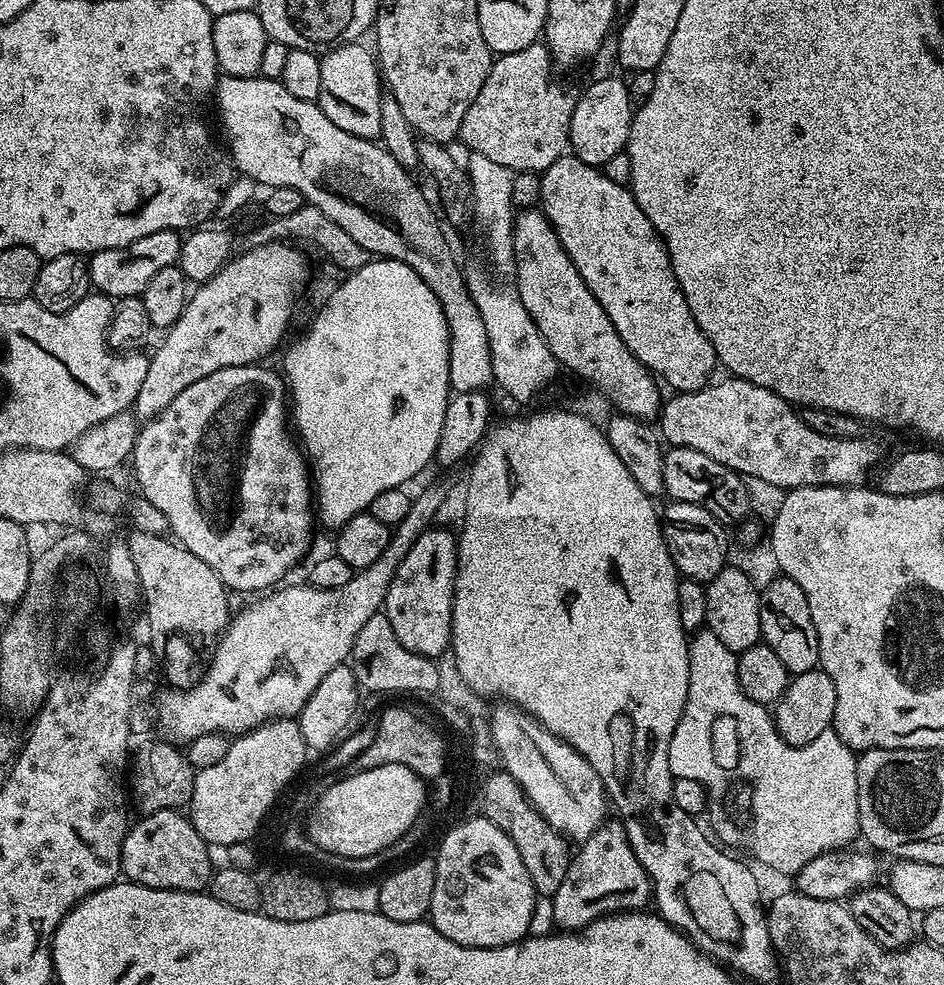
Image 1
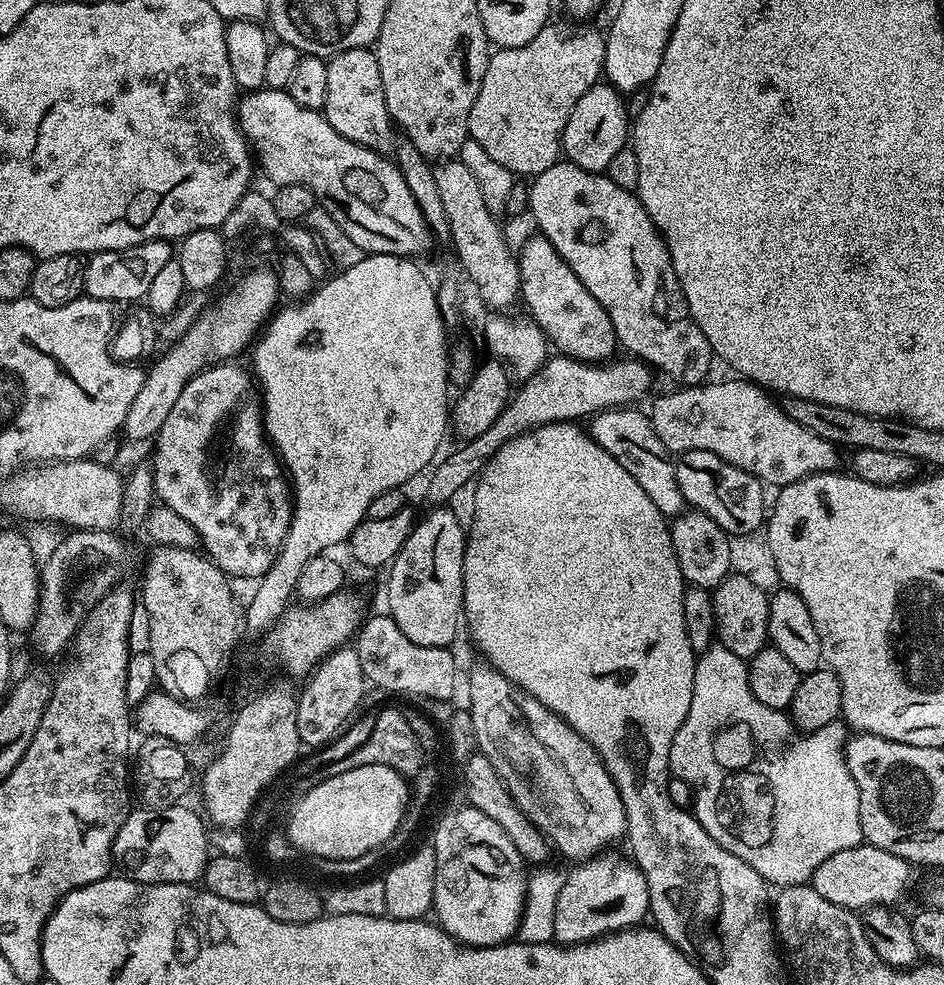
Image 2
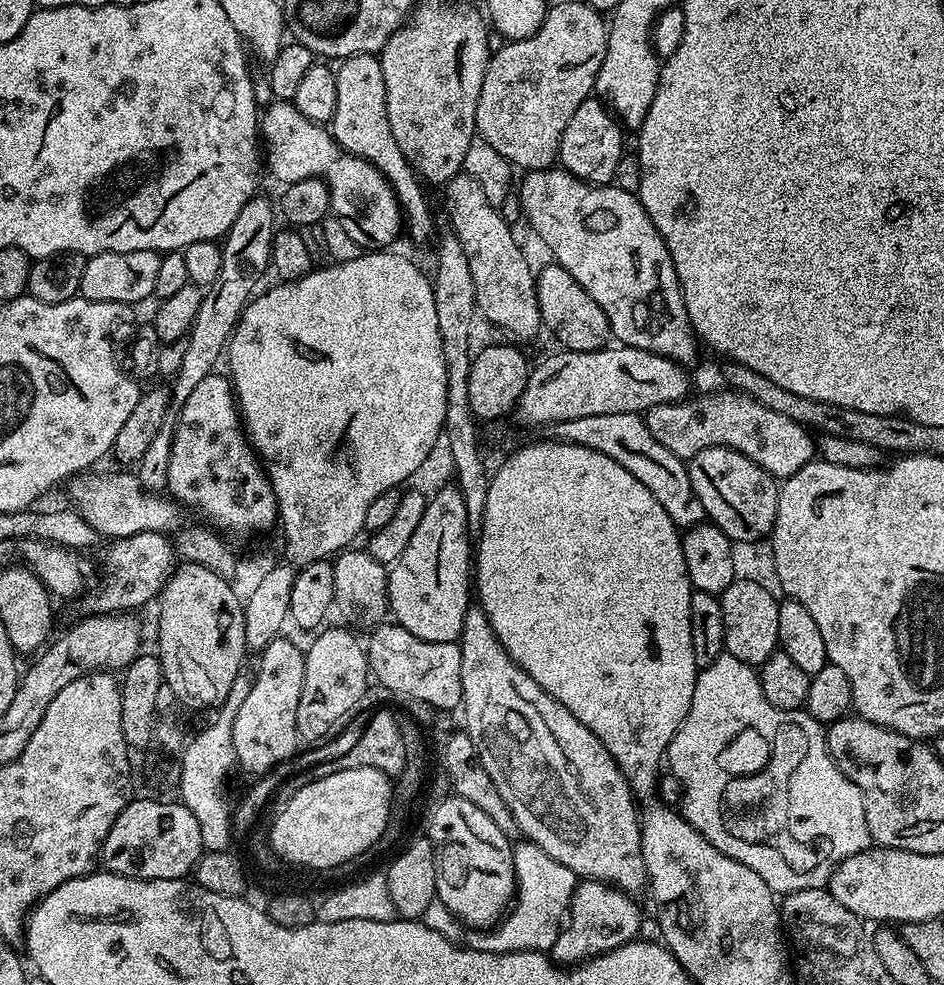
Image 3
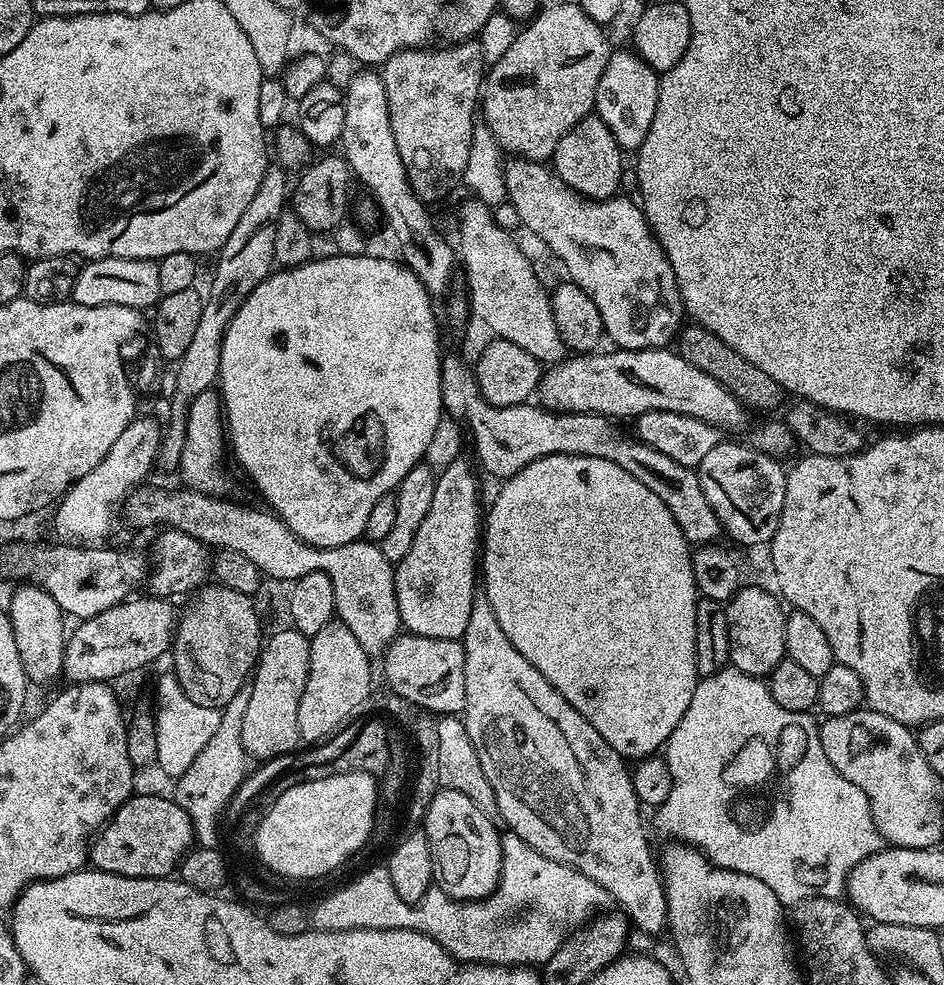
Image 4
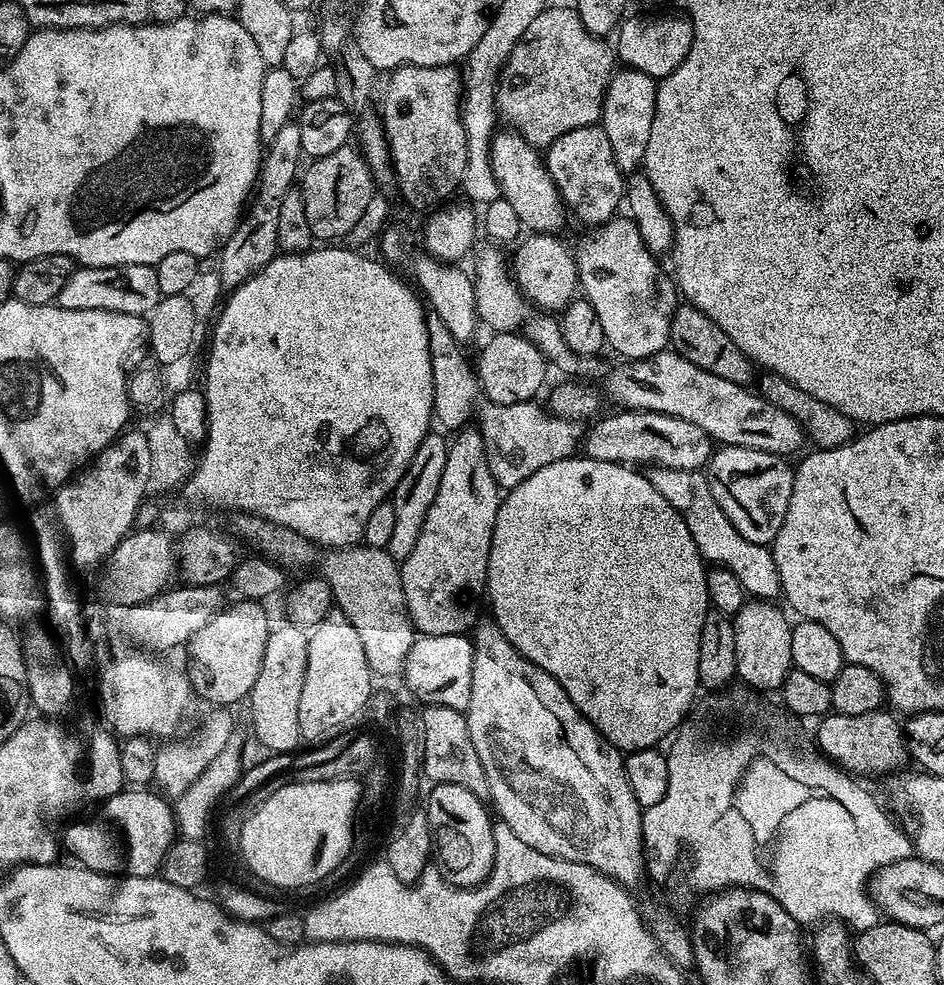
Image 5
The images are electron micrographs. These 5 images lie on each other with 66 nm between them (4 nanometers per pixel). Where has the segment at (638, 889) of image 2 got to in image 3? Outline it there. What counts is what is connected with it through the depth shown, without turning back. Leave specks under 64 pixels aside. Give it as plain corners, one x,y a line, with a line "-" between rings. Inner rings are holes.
581,879
568,904
566,923
550,950
551,959
561,966
575,966
637,939
641,935
640,908
632,900
629,893
601,880

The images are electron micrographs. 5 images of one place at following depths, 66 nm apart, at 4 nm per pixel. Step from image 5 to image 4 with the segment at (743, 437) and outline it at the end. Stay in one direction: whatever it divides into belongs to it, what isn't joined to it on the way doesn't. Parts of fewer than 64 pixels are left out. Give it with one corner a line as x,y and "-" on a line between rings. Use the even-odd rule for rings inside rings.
671,347
667,348
625,348
623,350
611,350
612,352
604,352
605,350
597,350
591,354
572,354
567,359
560,363
553,364
541,375
540,386
538,389
538,396
541,396
543,407
549,412
597,412
599,416
606,416
609,418
617,418
616,416
629,416
635,418
646,414
650,410
670,410
674,414
686,414
692,418
698,418
702,422
711,424
717,430
723,428
740,428
744,424
744,413
746,408
740,403
740,400
734,396
725,386
720,385
709,374
698,370
697,366
692,366
686,362
685,358
680,356
679,351
673,350

